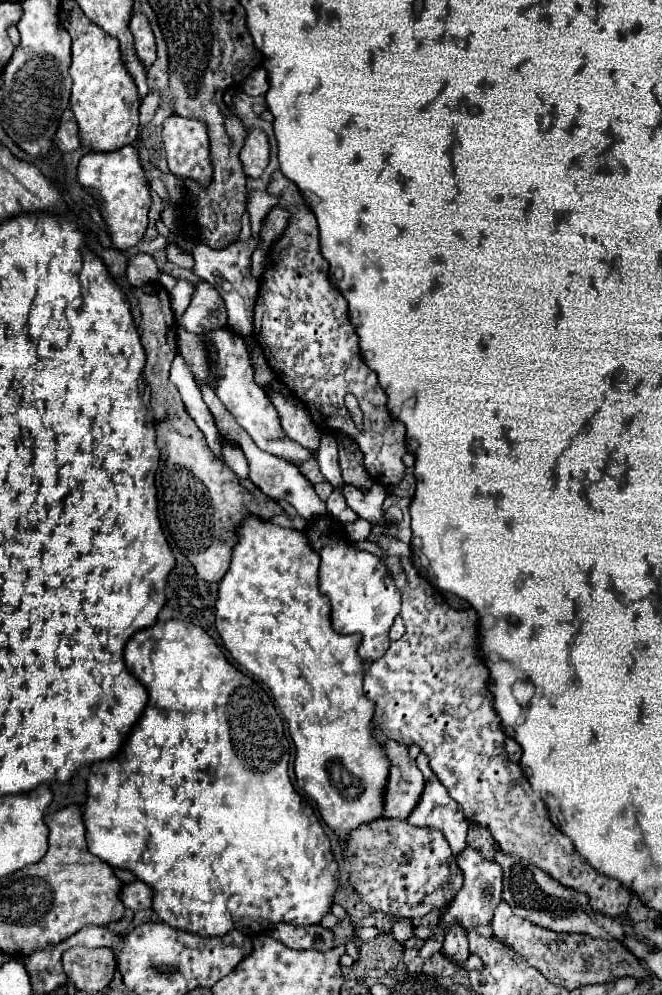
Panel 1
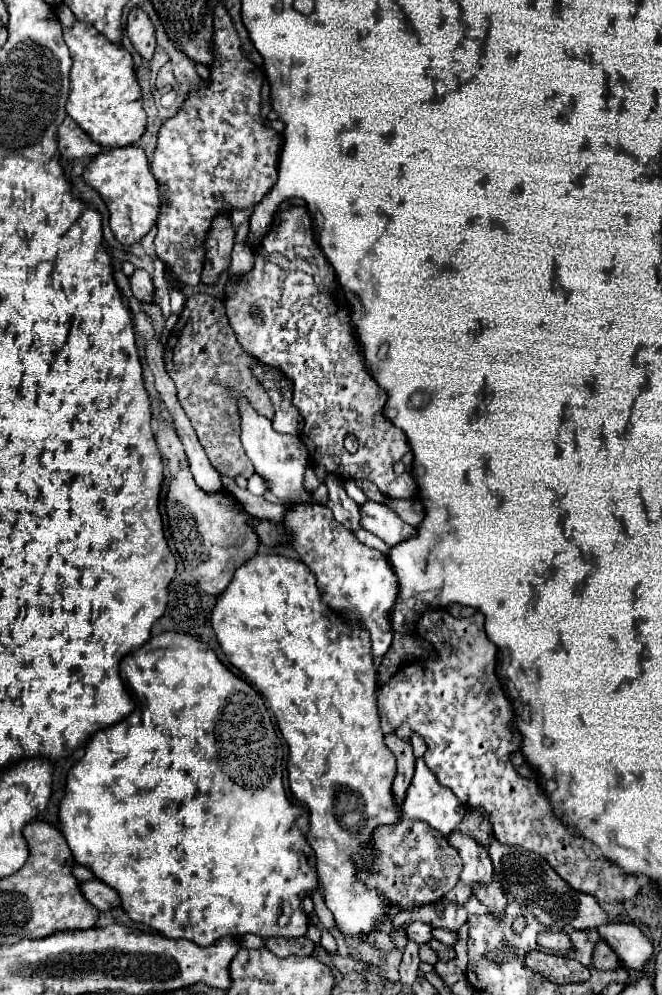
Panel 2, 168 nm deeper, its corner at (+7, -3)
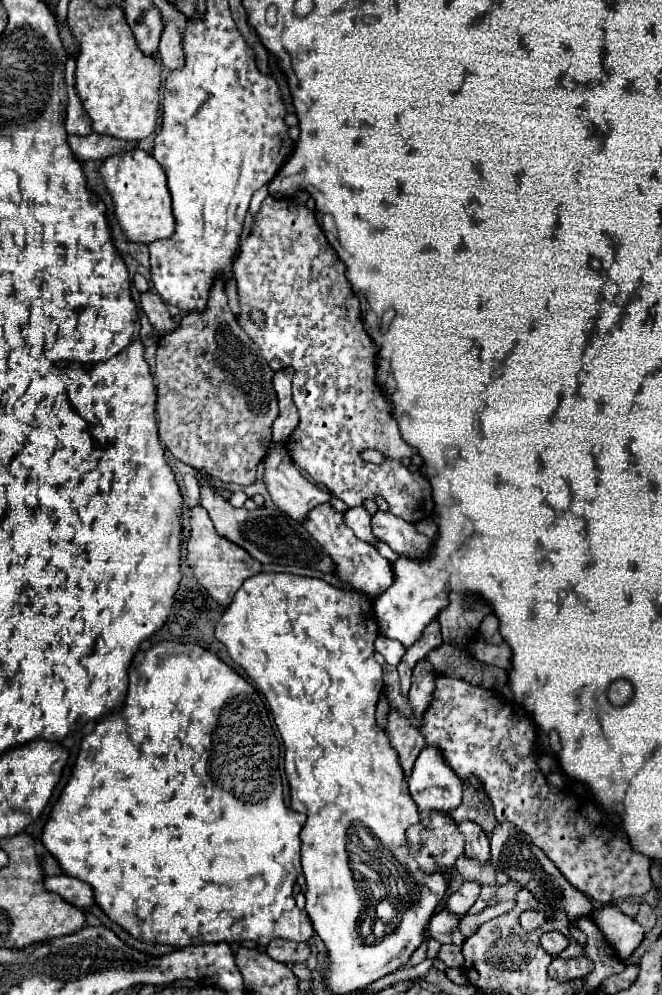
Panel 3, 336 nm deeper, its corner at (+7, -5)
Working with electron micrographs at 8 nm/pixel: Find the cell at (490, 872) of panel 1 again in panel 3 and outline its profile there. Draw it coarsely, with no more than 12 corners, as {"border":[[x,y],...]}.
{"border":[[471,821],[461,823],[465,857],[485,865],[489,837]]}

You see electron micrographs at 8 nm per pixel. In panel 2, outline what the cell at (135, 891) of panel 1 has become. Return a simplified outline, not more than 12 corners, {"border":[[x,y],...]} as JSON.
{"border":[[81,883],[81,893],[99,911],[119,907],[119,895],[105,883]]}

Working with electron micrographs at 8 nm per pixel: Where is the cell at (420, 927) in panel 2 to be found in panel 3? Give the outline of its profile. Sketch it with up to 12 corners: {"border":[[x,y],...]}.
{"border":[[439,911],[431,917],[429,937],[441,945],[461,945],[461,917]]}

